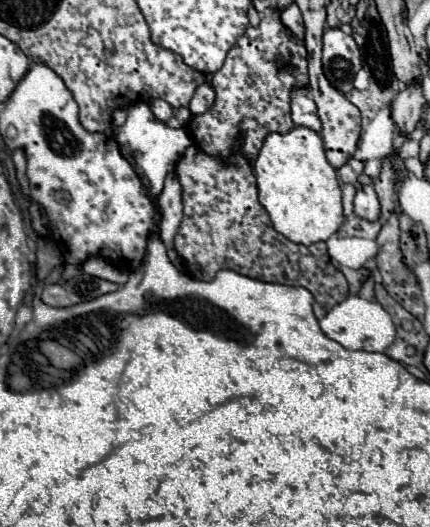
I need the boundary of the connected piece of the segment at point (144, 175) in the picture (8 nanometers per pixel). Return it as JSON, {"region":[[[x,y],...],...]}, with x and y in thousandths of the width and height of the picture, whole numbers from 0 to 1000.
{"region":[[[337,194],[300,201],[291,235],[267,243],[267,266],[277,266],[277,273],[295,273],[300,285],[309,288],[314,326],[323,330],[323,338],[337,349],[342,368],[356,383],[365,383],[370,368],[379,364],[379,345],[384,345],[393,323],[407,319],[407,311],[416,304],[416,288],[426,288],[435,277],[449,273],[449,262],[440,258],[440,250],[430,243],[393,243],[384,231],[360,224],[360,216],[347,209],[347,201]]]}

